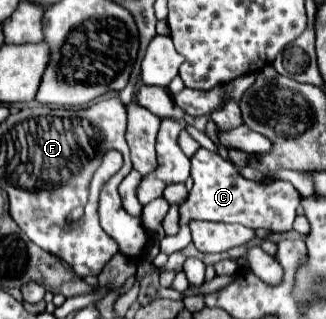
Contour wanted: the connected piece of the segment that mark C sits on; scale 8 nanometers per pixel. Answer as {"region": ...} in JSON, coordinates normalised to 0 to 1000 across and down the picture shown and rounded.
{"region":[[[610,467],[610,486],[586,498],[586,561],[592,592],[567,643],[549,649],[549,730],[506,740],[491,752],[491,790],[512,803],[564,781],[586,762],[586,693],[678,693],[678,699],[733,699],[770,718],[825,718],[880,730],[893,724],[905,655],[923,630],[911,592],[880,567],[844,567],[837,580],[801,580],[788,567],[745,561],[709,511],[696,511],[678,486],[647,480],[635,467]]]}

